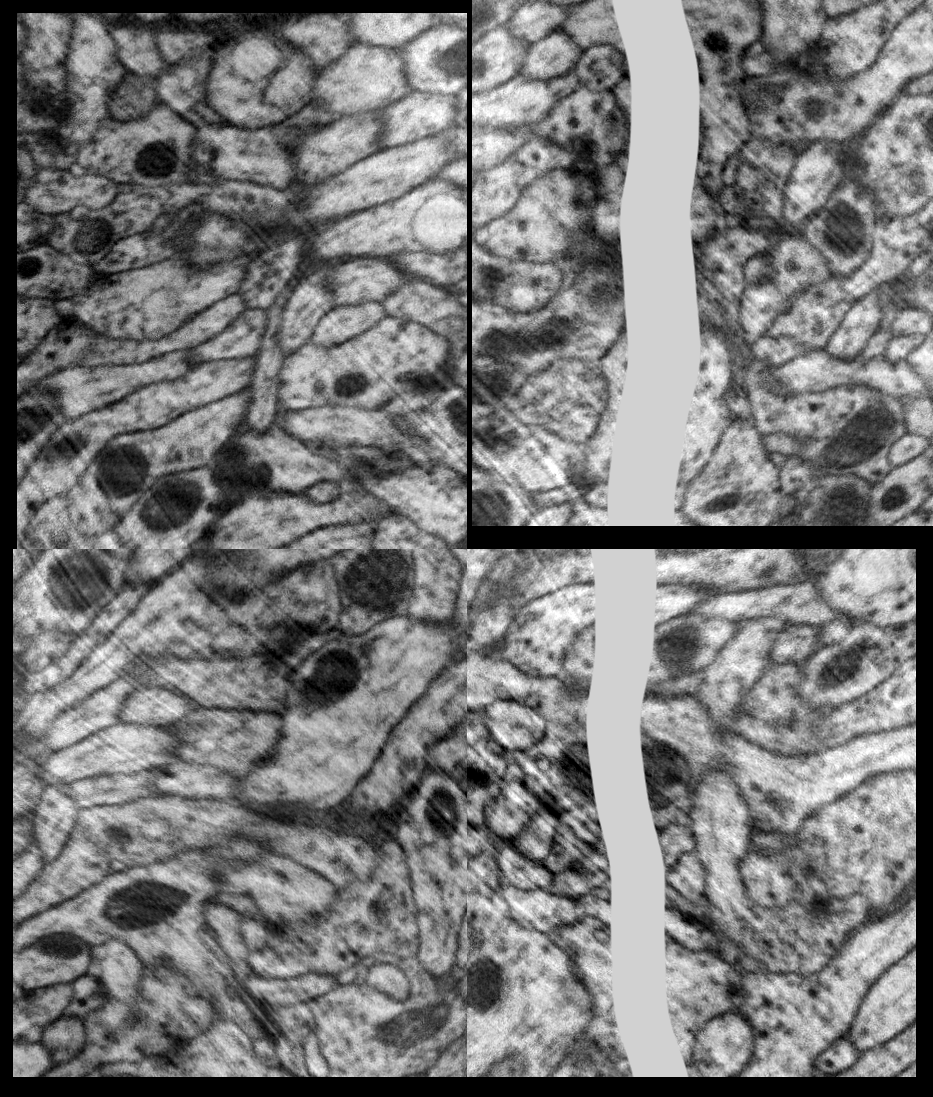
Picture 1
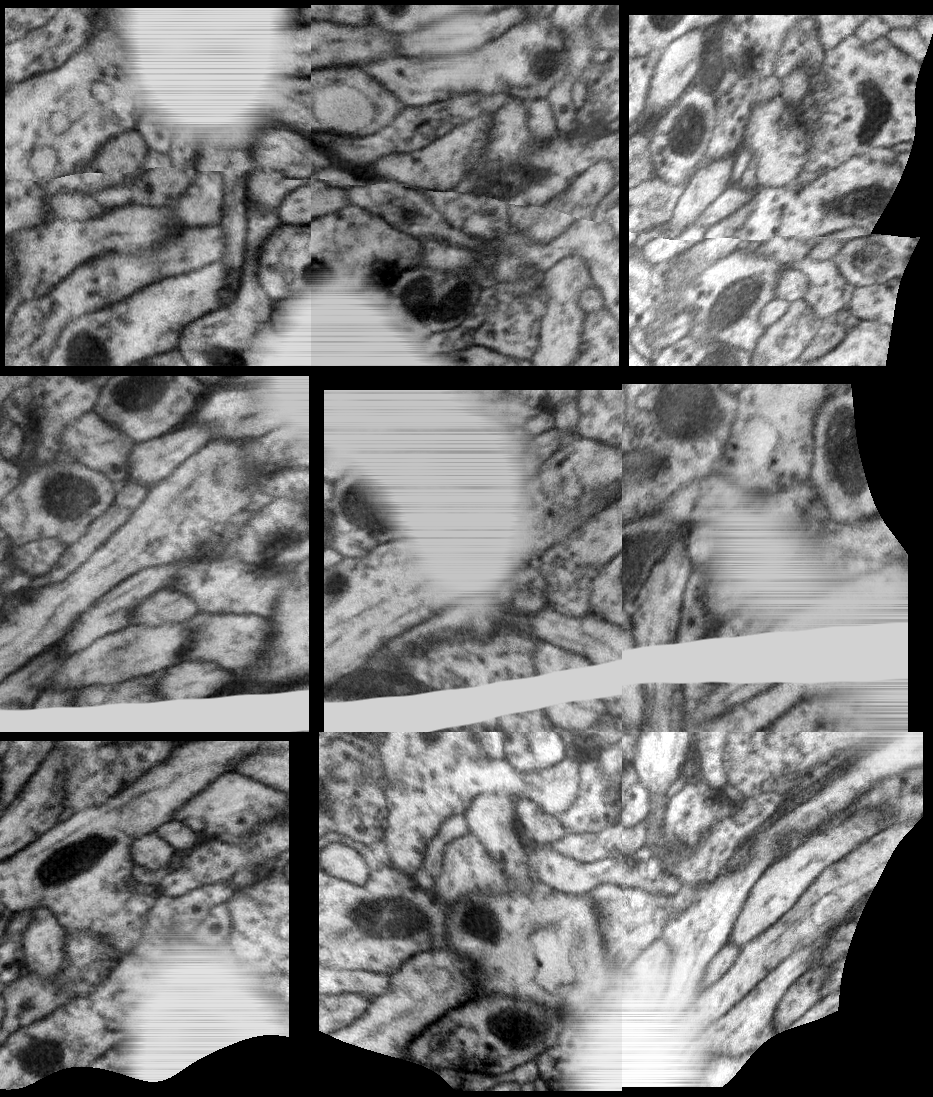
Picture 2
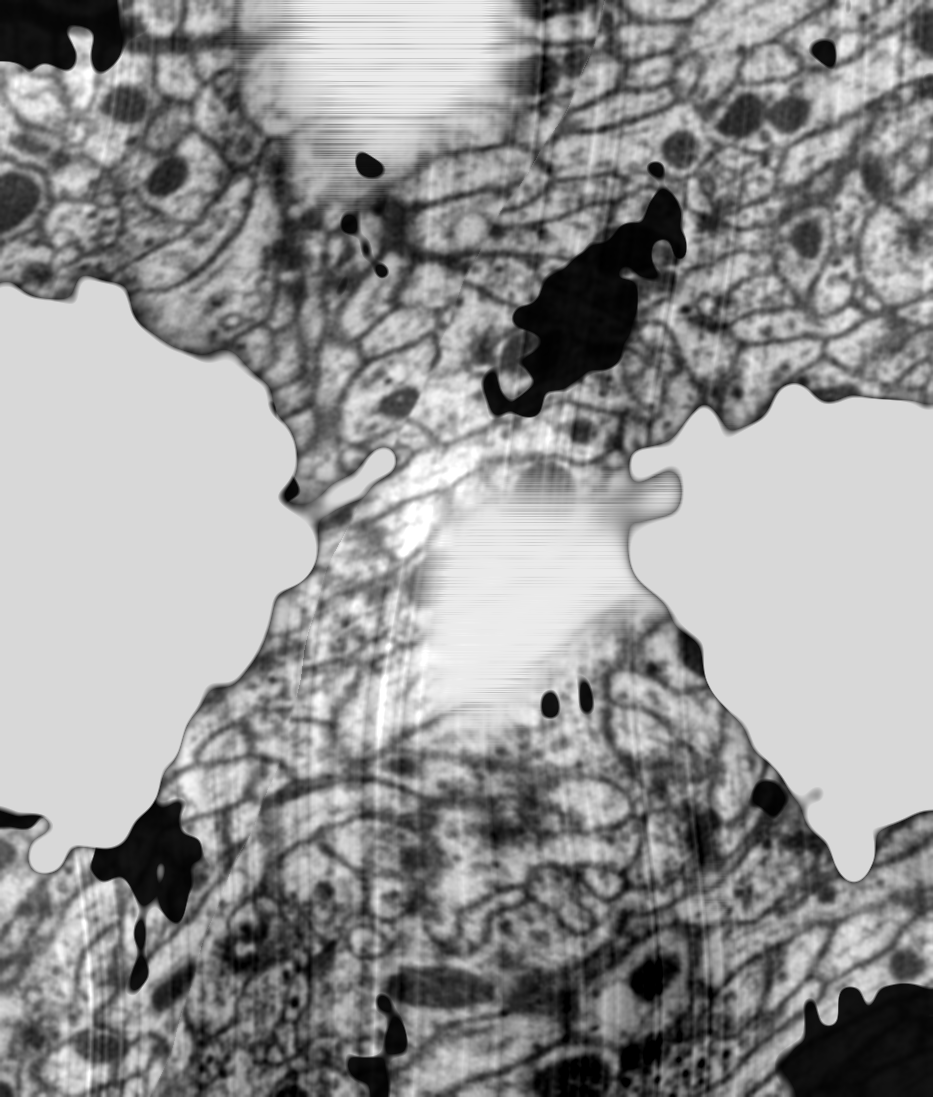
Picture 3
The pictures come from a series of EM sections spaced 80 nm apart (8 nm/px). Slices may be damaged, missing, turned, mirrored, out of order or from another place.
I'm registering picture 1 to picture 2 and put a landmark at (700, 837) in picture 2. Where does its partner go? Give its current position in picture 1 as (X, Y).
(792, 922)

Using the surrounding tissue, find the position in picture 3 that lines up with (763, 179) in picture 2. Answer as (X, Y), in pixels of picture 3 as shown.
(884, 300)

